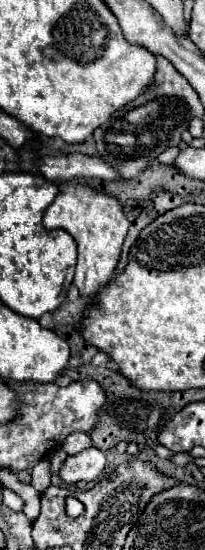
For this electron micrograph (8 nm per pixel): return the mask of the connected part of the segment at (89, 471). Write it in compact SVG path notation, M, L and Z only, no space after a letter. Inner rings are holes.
M87 448L77 456L67 456L59 476L65 484L75 484L79 480L93 482L105 470L105 454L99 448Z

